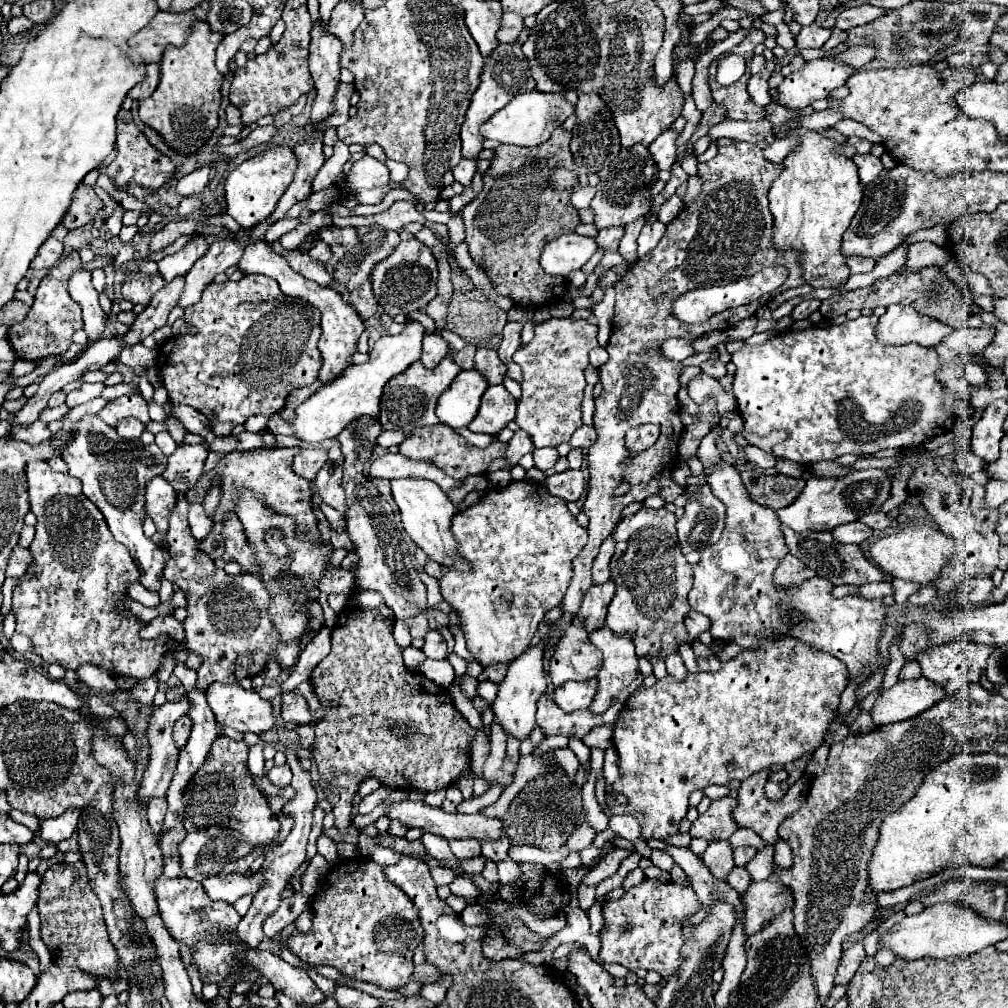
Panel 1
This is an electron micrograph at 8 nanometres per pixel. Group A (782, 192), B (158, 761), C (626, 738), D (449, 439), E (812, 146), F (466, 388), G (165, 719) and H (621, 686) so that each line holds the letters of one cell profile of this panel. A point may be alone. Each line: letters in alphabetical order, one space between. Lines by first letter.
A E
B G
C
D
F
H

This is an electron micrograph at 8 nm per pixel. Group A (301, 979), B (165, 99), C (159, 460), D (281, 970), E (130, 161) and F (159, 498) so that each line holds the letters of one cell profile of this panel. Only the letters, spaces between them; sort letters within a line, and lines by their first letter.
A D
B
C
E
F

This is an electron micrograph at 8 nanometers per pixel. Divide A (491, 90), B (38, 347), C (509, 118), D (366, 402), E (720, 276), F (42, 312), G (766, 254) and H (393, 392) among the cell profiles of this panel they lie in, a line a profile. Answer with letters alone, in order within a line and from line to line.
A
B F
C
D
E G
H

